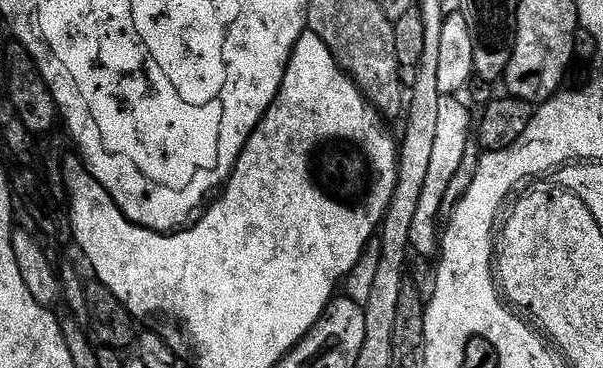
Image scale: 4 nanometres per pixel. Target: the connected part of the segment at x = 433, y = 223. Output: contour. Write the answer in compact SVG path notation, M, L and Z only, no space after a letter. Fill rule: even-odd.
M442 95L439 101L439 113L436 116L436 136L431 152L431 165L427 169L427 181L423 181L423 194L419 196L419 209L415 213L415 222L411 224L411 240L425 239L437 227L437 218L441 215L441 206L465 163L465 154L469 151L469 134L475 131L475 115L469 112L467 104L457 95Z

